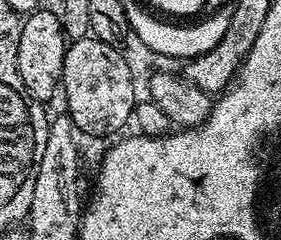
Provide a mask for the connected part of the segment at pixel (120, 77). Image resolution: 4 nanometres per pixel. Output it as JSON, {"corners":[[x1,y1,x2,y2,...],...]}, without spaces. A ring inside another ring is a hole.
{"corners":[[94,38,71,40,65,54,63,79,61,81,62,99,67,99,66,115,70,116,80,133,88,132,91,136,107,136,118,128,123,128,132,119,137,107,135,101,135,80,131,77,131,68,127,65,124,53]]}

